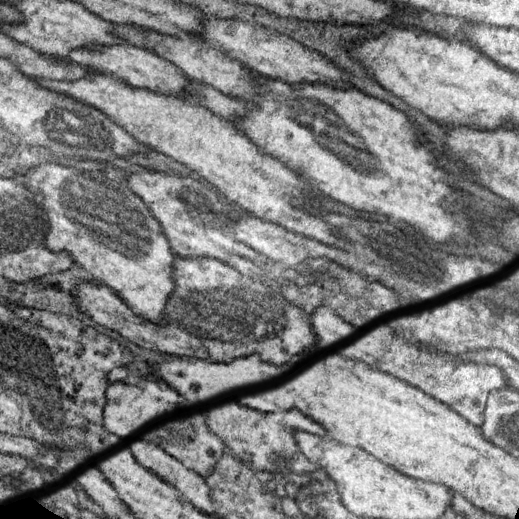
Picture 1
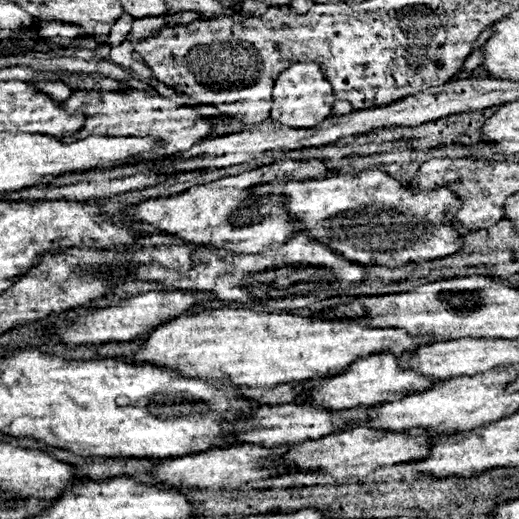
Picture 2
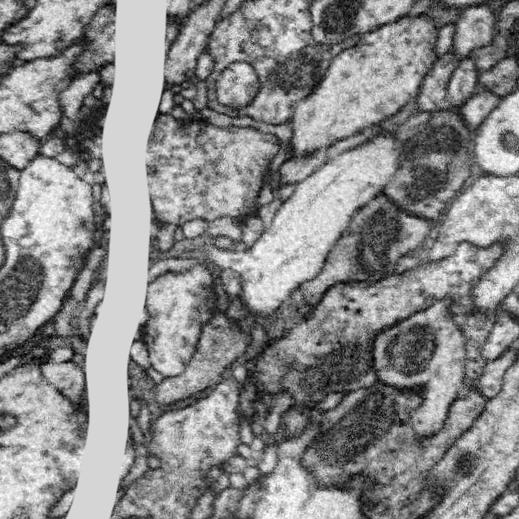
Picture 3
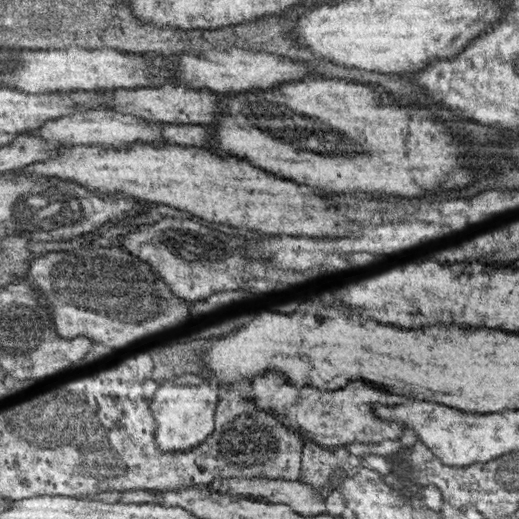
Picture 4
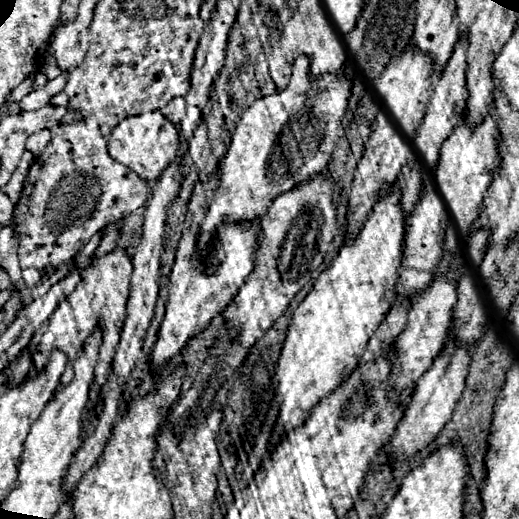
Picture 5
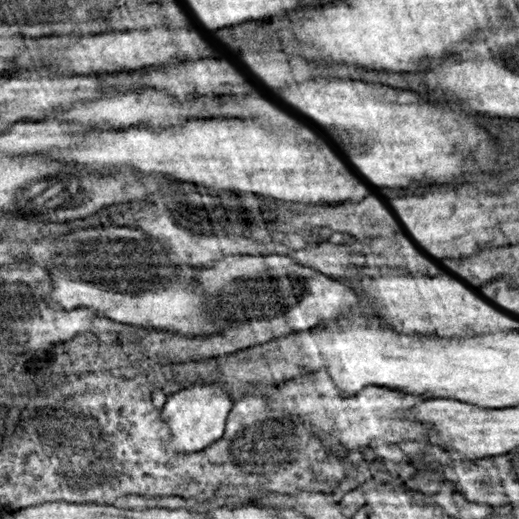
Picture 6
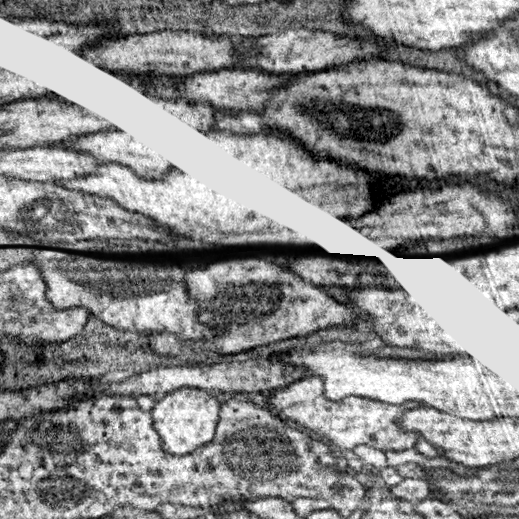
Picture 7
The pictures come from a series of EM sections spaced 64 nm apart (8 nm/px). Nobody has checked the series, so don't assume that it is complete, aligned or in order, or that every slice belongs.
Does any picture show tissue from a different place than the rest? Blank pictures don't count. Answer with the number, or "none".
3

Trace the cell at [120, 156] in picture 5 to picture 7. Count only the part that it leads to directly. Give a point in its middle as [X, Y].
[186, 419]

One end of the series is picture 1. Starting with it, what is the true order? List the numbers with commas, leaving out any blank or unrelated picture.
1, 4, 6, 7, 2, 5

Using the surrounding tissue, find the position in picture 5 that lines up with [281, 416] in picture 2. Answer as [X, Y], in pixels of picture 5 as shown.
[428, 300]

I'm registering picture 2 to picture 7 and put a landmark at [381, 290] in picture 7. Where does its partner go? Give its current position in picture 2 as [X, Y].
[122, 245]

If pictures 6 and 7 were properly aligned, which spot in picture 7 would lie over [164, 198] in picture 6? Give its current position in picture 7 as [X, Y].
[147, 243]

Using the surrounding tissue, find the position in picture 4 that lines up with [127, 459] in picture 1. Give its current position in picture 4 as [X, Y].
[215, 496]

